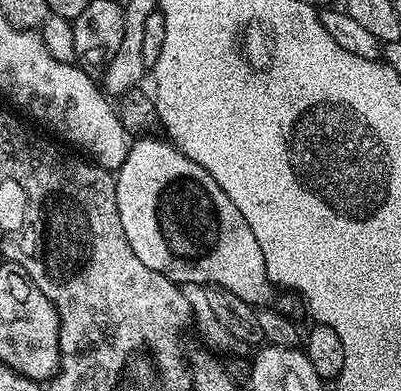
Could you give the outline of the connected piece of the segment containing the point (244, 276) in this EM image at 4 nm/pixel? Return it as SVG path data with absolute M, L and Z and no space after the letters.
M153 136L134 139L123 166L115 173L123 234L127 234L127 242L131 242L131 250L135 250L139 262L143 262L143 266L151 266L151 270L163 274L178 286L222 288L231 290L235 298L243 298L243 302L248 304L272 305L279 292L267 278L263 250L259 250L259 242L255 234L251 234L247 218L239 214L235 202L223 194L223 186L219 186L219 182L215 182L215 178L211 178L199 162L191 162L191 158L184 156L176 144L165 138L160 139L156 140Z

